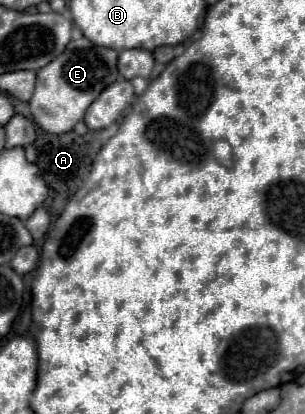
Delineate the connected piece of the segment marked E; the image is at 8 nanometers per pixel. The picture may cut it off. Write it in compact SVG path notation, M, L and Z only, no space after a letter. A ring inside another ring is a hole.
M87 37L71 41L61 57L55 57L45 69L37 71L35 93L29 101L35 123L47 133L61 135L71 131L85 115L87 107L99 97L99 93L117 79L117 51L99 47Z

